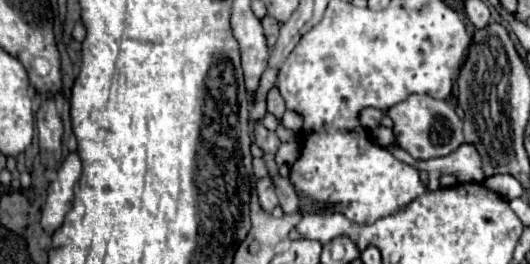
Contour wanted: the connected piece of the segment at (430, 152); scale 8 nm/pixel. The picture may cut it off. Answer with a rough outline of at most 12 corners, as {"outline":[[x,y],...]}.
{"outline":[[412,94],[388,110],[396,144],[436,158],[462,142],[454,106]]}

